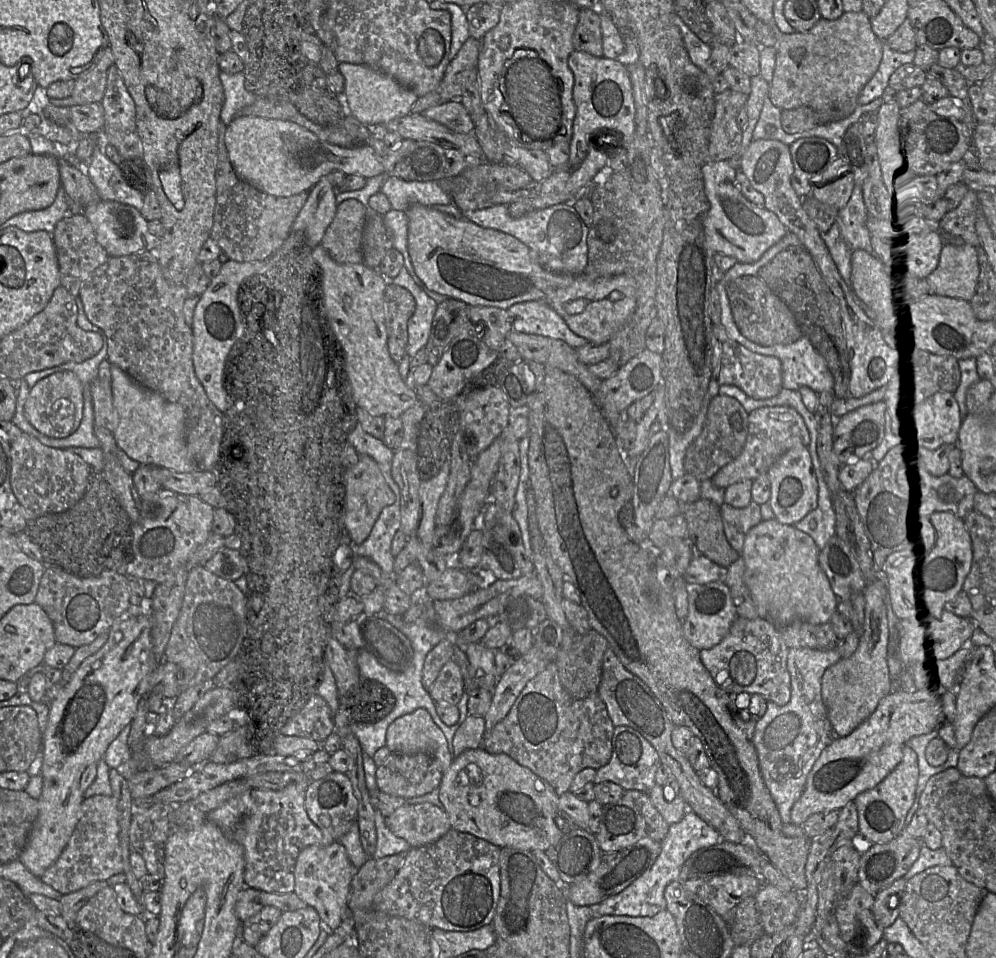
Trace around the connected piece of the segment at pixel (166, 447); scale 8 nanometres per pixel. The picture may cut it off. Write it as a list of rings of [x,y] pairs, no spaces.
[[[115,365],[110,367],[113,405],[117,414],[115,440],[119,449],[141,465],[165,468],[178,473],[199,470],[186,442],[188,418],[184,407],[132,380]]]

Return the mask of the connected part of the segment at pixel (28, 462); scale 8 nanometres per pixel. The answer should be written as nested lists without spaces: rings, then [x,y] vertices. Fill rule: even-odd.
[[[22,432],[10,441],[10,451],[10,486],[24,509],[27,522],[48,513],[65,512],[86,493],[92,469],[80,456],[68,449],[45,446],[33,436]]]

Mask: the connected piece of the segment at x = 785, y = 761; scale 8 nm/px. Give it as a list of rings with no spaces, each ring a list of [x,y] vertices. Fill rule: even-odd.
[[[836,647],[830,650],[789,648],[790,700],[783,706],[767,701],[765,714],[755,724],[753,743],[760,772],[784,824],[791,824],[792,807],[801,797],[810,771],[822,751],[836,737],[822,700],[821,684],[825,670],[840,658]]]

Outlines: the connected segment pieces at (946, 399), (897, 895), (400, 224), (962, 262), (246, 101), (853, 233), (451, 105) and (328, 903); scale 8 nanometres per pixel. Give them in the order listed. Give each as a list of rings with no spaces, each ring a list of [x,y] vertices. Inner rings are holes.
[[[942,394],[918,406],[910,427],[910,442],[934,452],[944,445],[956,445],[962,418],[954,394]]]
[[[901,877],[875,895],[873,913],[880,927],[889,927],[900,917],[899,908],[906,882],[904,877]]]
[[[391,209],[383,215],[383,221],[388,231],[388,237],[390,238],[391,236],[391,247],[402,254],[404,259],[404,268],[407,269],[415,284],[437,304],[449,298],[448,296],[441,295],[427,289],[421,280],[419,280],[415,275],[408,252],[408,219],[405,211]]]
[[[946,242],[937,269],[925,284],[929,295],[970,303],[979,278],[978,248]]]
[[[220,71],[220,81],[225,95],[220,121],[227,126],[243,108],[252,105],[258,97],[245,89],[243,71],[235,74]]]
[[[854,185],[848,203],[838,212],[837,223],[839,224],[841,237],[852,252],[864,250],[877,256],[866,226],[867,218],[868,213],[863,200],[862,186]]]
[[[451,100],[438,106],[430,107],[423,113],[457,133],[473,133],[474,123],[460,100]]]
[[[334,841],[327,846],[310,845],[302,849],[294,867],[294,893],[318,913],[325,927],[336,929],[348,914],[348,896],[357,869],[345,847]]]

